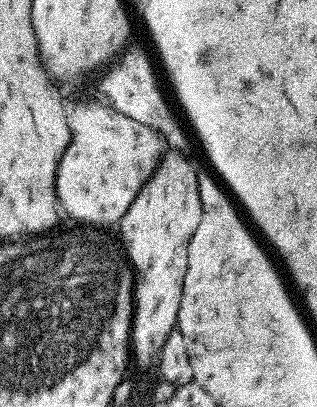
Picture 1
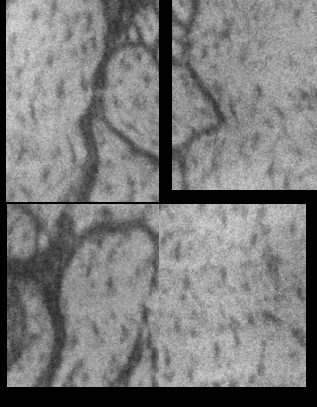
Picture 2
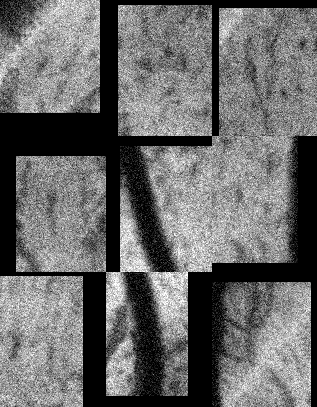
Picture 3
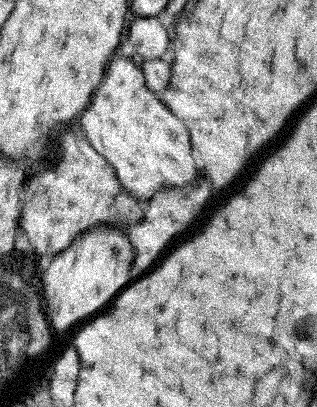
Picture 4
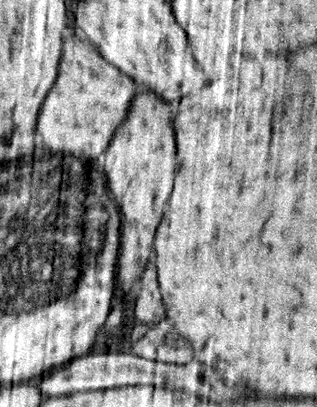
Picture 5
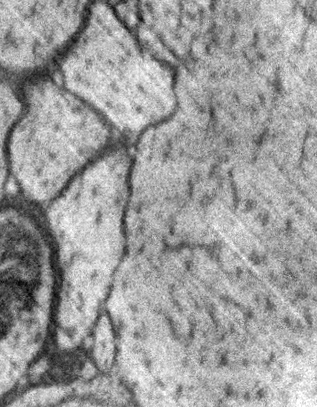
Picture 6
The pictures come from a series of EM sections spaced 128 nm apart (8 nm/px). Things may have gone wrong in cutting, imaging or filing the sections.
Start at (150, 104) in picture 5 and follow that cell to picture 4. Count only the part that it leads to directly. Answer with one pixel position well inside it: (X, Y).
(84, 295)

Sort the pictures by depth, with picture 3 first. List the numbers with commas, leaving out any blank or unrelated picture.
3, 2, 4, 6, 1, 5

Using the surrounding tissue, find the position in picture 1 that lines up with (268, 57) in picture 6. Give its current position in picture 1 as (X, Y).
(288, 65)

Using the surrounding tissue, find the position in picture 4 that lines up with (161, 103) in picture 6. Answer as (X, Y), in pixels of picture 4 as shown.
(182, 167)

